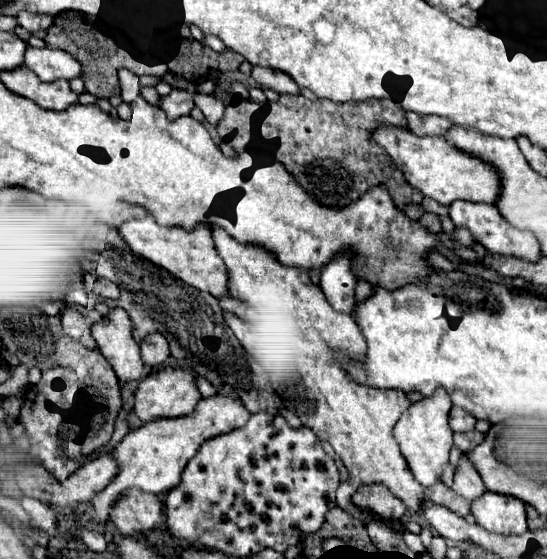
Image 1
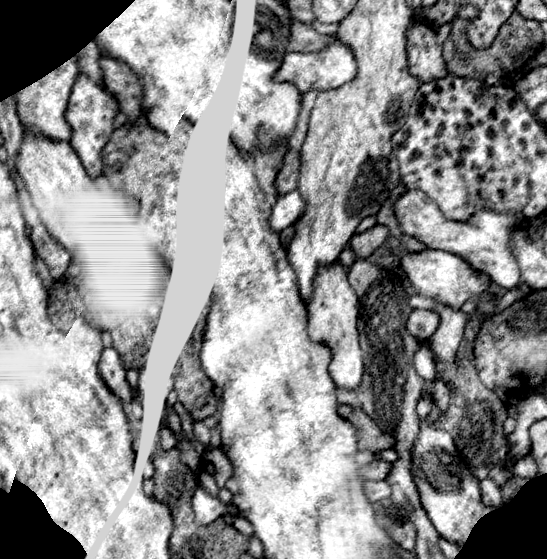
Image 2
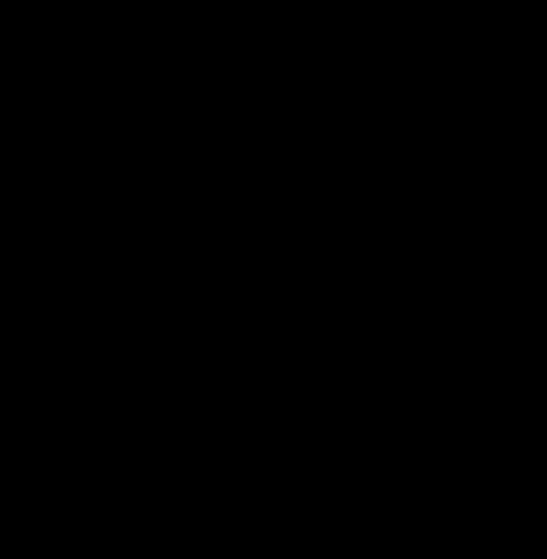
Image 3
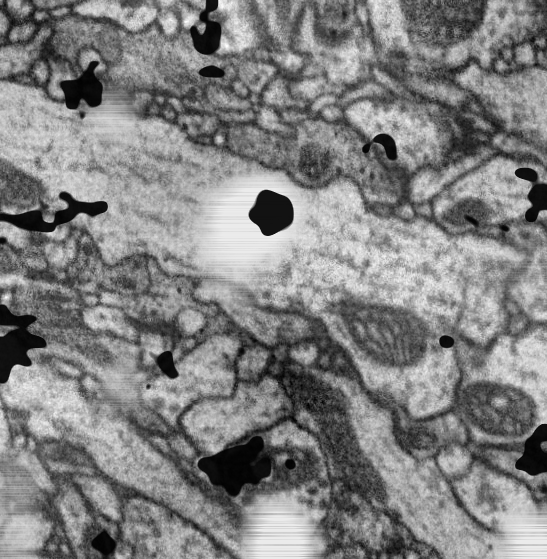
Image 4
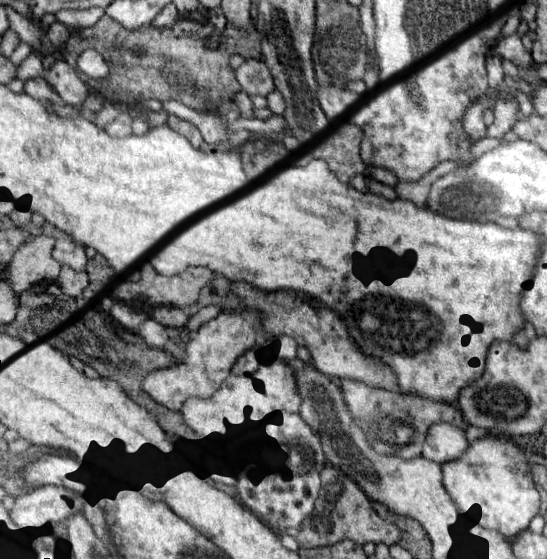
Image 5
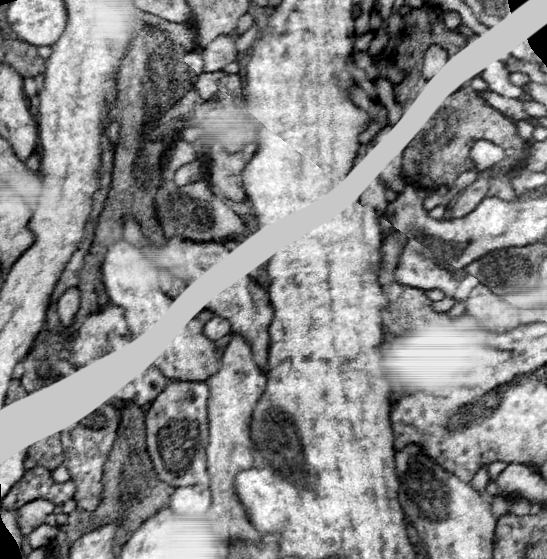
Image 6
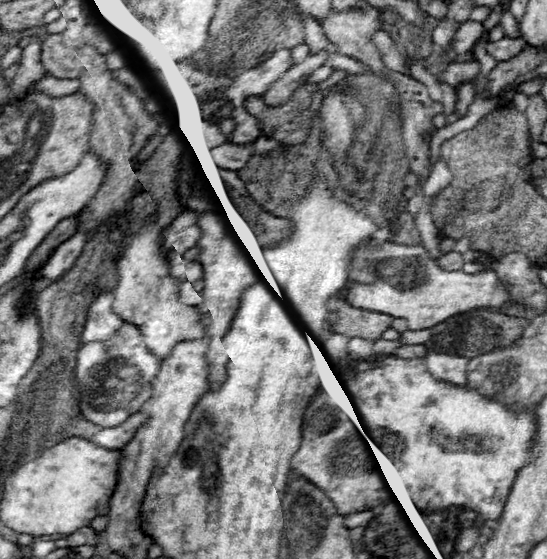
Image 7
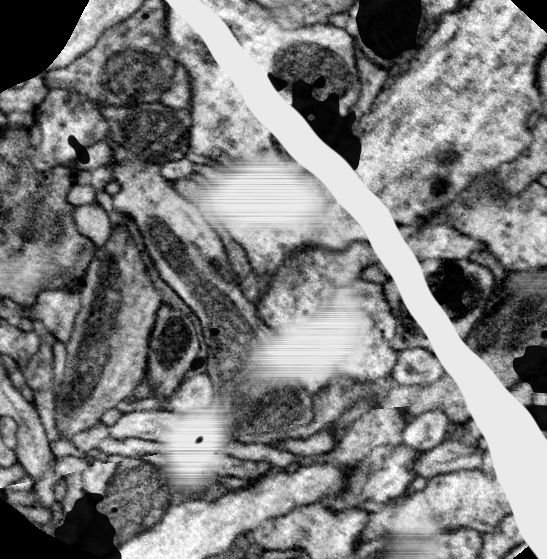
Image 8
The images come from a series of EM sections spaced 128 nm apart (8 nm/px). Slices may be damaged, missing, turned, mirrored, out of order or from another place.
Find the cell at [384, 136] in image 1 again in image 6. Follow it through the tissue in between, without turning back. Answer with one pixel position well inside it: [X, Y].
[458, 530]

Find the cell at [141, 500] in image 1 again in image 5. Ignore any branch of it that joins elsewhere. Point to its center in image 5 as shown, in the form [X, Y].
[59, 470]

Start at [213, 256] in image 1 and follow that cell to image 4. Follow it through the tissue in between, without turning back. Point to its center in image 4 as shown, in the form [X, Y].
[269, 328]

